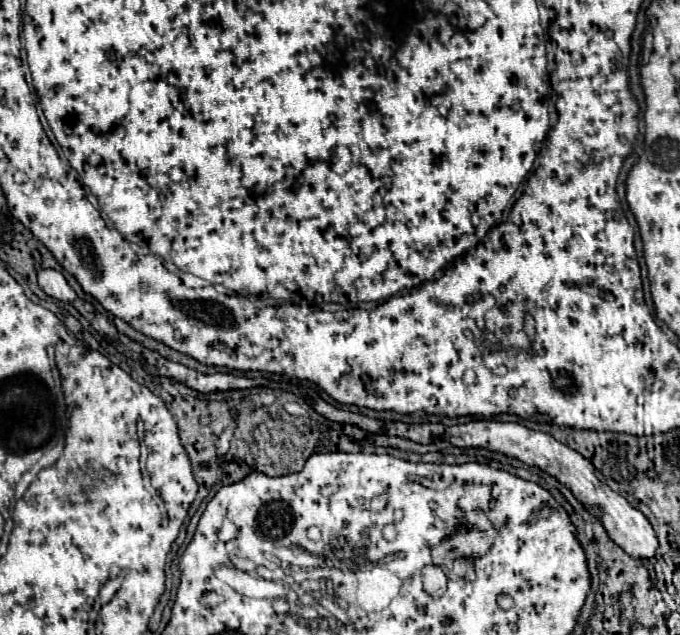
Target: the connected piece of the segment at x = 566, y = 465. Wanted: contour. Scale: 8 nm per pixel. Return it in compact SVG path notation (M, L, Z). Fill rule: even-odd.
M473 420L467 424L459 424L454 426L444 426L443 424L412 424L408 427L407 438L420 444L429 444L435 436L449 435L451 444L459 448L487 448L487 450L495 450L501 452L505 456L511 458L519 458L521 462L529 464L529 466L537 466L543 472L555 476L561 484L565 484L575 498L597 518L603 520L603 526L609 534L609 538L619 544L629 556L633 558L653 558L657 554L657 534L653 530L653 526L649 524L649 520L643 516L643 512L639 512L637 508L633 508L621 494L613 492L609 486L601 484L601 480L595 476L595 466L583 458L579 452L575 452L573 448L557 442L551 434L543 434L543 432L535 432L529 430L517 422L493 422L493 420Z

